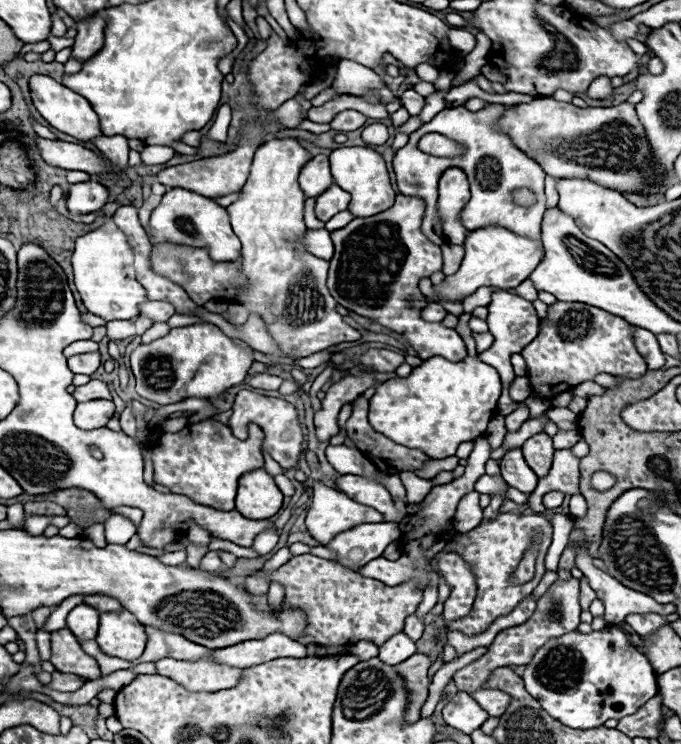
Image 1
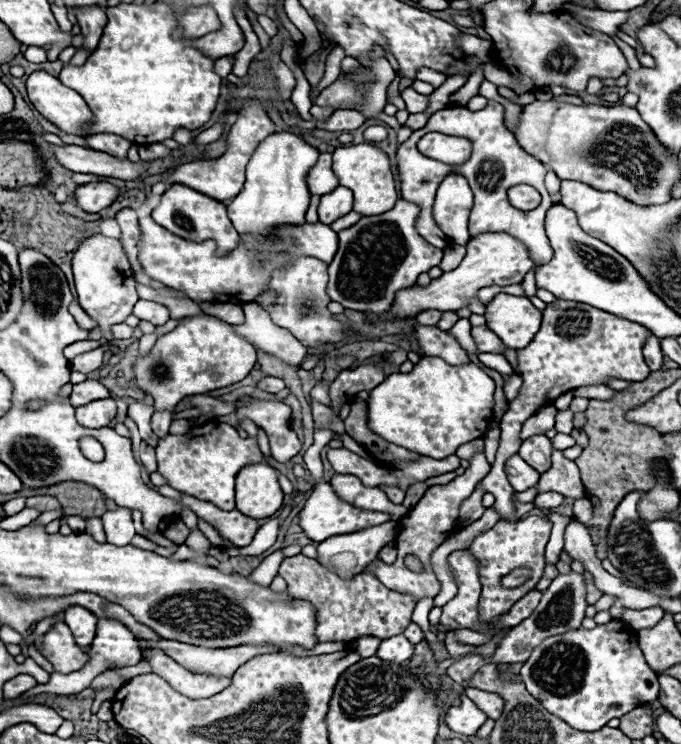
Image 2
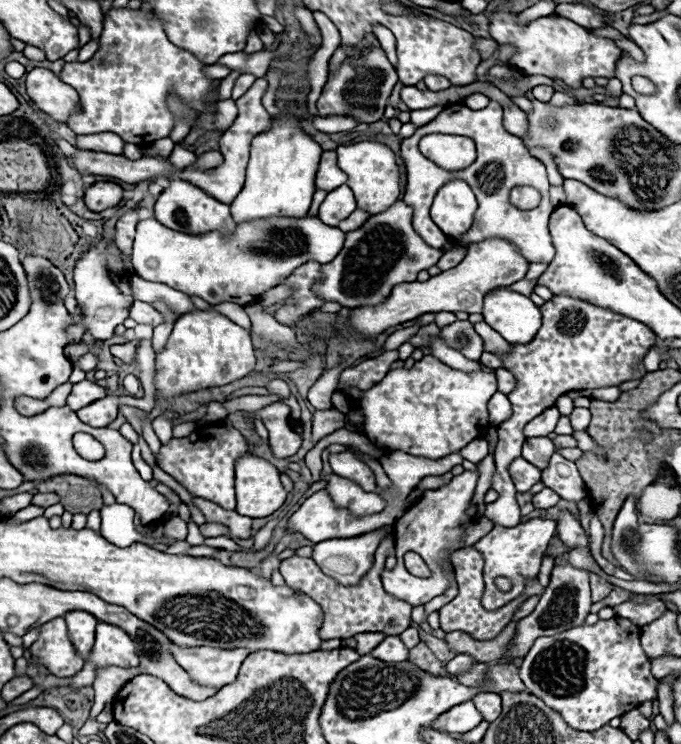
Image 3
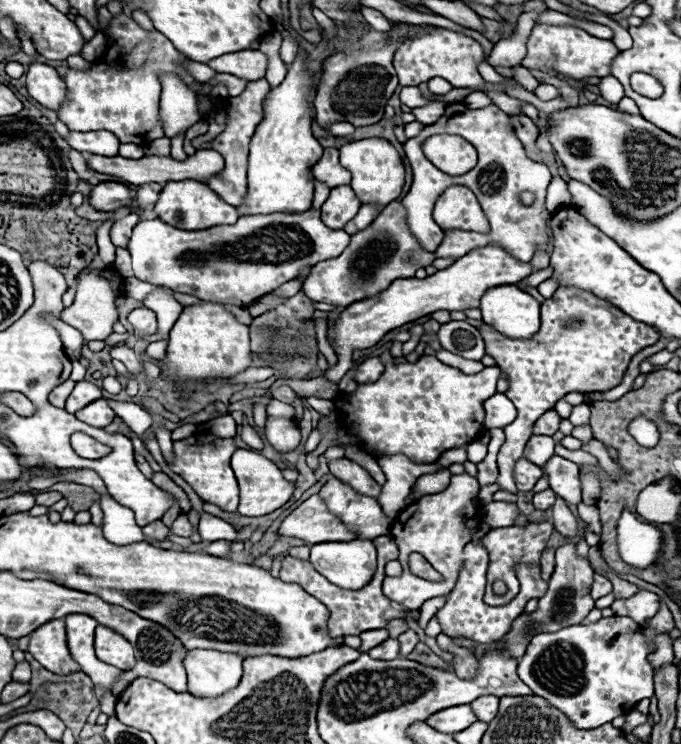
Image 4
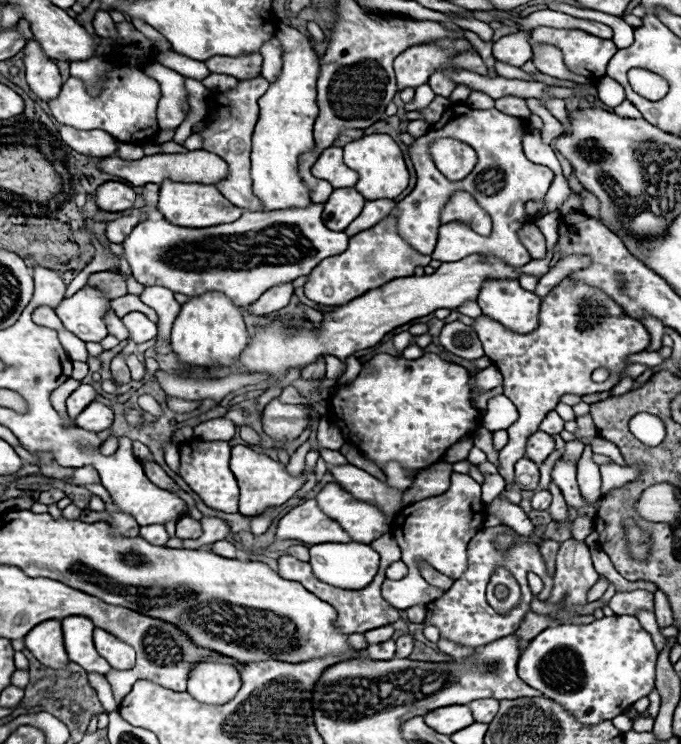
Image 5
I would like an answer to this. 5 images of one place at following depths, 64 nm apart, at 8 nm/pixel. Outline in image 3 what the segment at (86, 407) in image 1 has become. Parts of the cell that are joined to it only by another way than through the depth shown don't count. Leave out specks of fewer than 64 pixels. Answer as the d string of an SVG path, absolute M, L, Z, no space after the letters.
M106 396L102 400L96 400L80 408L76 414L84 424L92 428L106 428L118 414L118 396Z

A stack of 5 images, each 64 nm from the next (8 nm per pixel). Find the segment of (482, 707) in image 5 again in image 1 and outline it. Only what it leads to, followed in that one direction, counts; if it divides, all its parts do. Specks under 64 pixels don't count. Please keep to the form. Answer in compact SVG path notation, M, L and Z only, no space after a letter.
M478 690L472 698L476 698L476 702L480 702L490 716L502 716L510 704L510 694L504 694L502 690Z

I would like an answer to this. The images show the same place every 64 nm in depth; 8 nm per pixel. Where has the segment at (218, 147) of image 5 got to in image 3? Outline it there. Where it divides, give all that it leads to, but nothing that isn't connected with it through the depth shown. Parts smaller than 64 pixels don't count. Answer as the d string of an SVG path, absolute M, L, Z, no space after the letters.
M258 78L250 88L248 92L236 100L238 104L238 116L234 120L234 124L222 134L220 138L220 152L224 156L224 162L218 166L218 168L212 168L211 170L200 171L191 167L185 168L179 178L202 188L206 194L214 196L216 200L224 202L224 204L230 204L234 202L234 198L240 194L242 186L244 186L244 174L246 174L246 164L248 164L248 154L250 154L250 142L266 132L270 126L272 126L272 118L268 116L268 112L264 110L262 106L262 96L268 88L268 82L266 78Z

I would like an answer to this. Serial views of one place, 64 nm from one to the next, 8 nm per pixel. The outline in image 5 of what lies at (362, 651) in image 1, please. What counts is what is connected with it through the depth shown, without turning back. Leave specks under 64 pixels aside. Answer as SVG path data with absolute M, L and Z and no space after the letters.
M388 624L388 626L384 626L384 628L374 628L374 630L364 632L364 638L366 638L368 646L372 646L372 644L376 644L376 642L386 642L388 638L392 638L392 634L394 634L394 628Z

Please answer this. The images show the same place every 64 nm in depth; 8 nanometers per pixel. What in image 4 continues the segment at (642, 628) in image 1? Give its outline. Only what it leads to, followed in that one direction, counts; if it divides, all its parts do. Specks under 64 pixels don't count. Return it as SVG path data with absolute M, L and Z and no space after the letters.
M642 590L638 594L634 594L632 598L616 600L612 604L612 610L614 610L614 614L628 614L628 618L642 624L644 620L650 620L650 618L654 618L658 614L660 598L654 592Z

